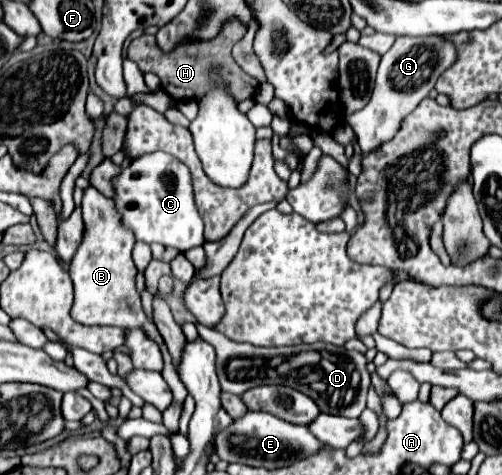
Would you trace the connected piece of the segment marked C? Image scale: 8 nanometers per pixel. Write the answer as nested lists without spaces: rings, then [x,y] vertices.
[[[148,153],[130,161],[112,179],[114,203],[122,215],[122,225],[130,229],[136,241],[162,243],[184,253],[190,247],[204,245],[204,223],[194,205],[194,187],[190,169],[168,153]]]

